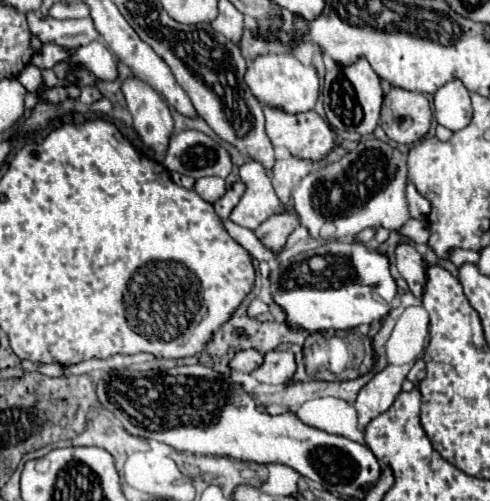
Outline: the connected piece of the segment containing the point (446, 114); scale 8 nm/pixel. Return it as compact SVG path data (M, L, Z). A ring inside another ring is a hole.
M450 80L434 94L434 116L436 122L452 132L462 130L470 124L472 104L470 92L462 80Z

